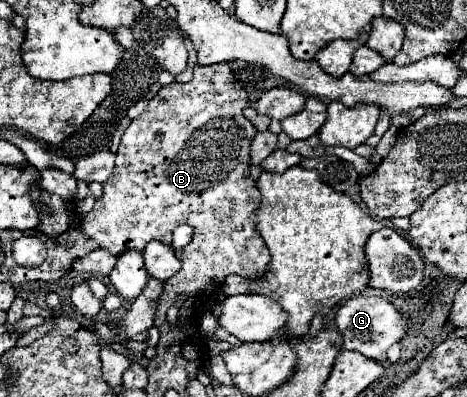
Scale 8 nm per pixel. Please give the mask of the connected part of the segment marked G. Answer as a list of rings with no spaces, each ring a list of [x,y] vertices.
[[[356,295],[340,305],[336,313],[336,327],[344,337],[344,349],[358,351],[374,361],[386,361],[388,347],[406,337],[408,319],[392,303],[388,303],[382,297]]]

